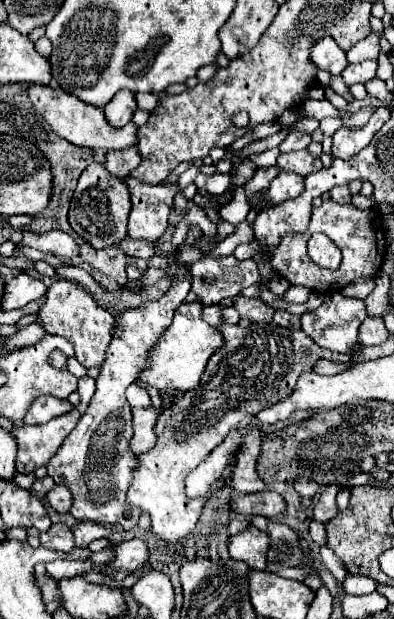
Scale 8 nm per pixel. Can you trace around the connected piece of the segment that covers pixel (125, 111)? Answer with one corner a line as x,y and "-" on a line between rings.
120,91
120,95
106,103
102,111
112,127
124,127
136,111
136,97
130,91

